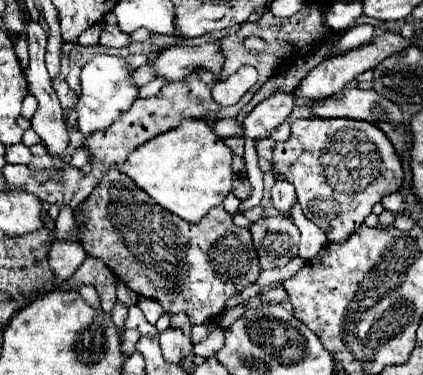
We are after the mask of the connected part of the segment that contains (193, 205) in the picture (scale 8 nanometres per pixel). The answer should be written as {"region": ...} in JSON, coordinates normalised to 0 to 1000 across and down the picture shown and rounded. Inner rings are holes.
{"region":[[[435,323],[416,344],[369,360],[331,387],[284,440],[336,509],[345,509],[378,552],[416,568],[444,595],[473,589],[501,552],[520,547],[544,509],[548,403],[515,371],[487,323]]]}

